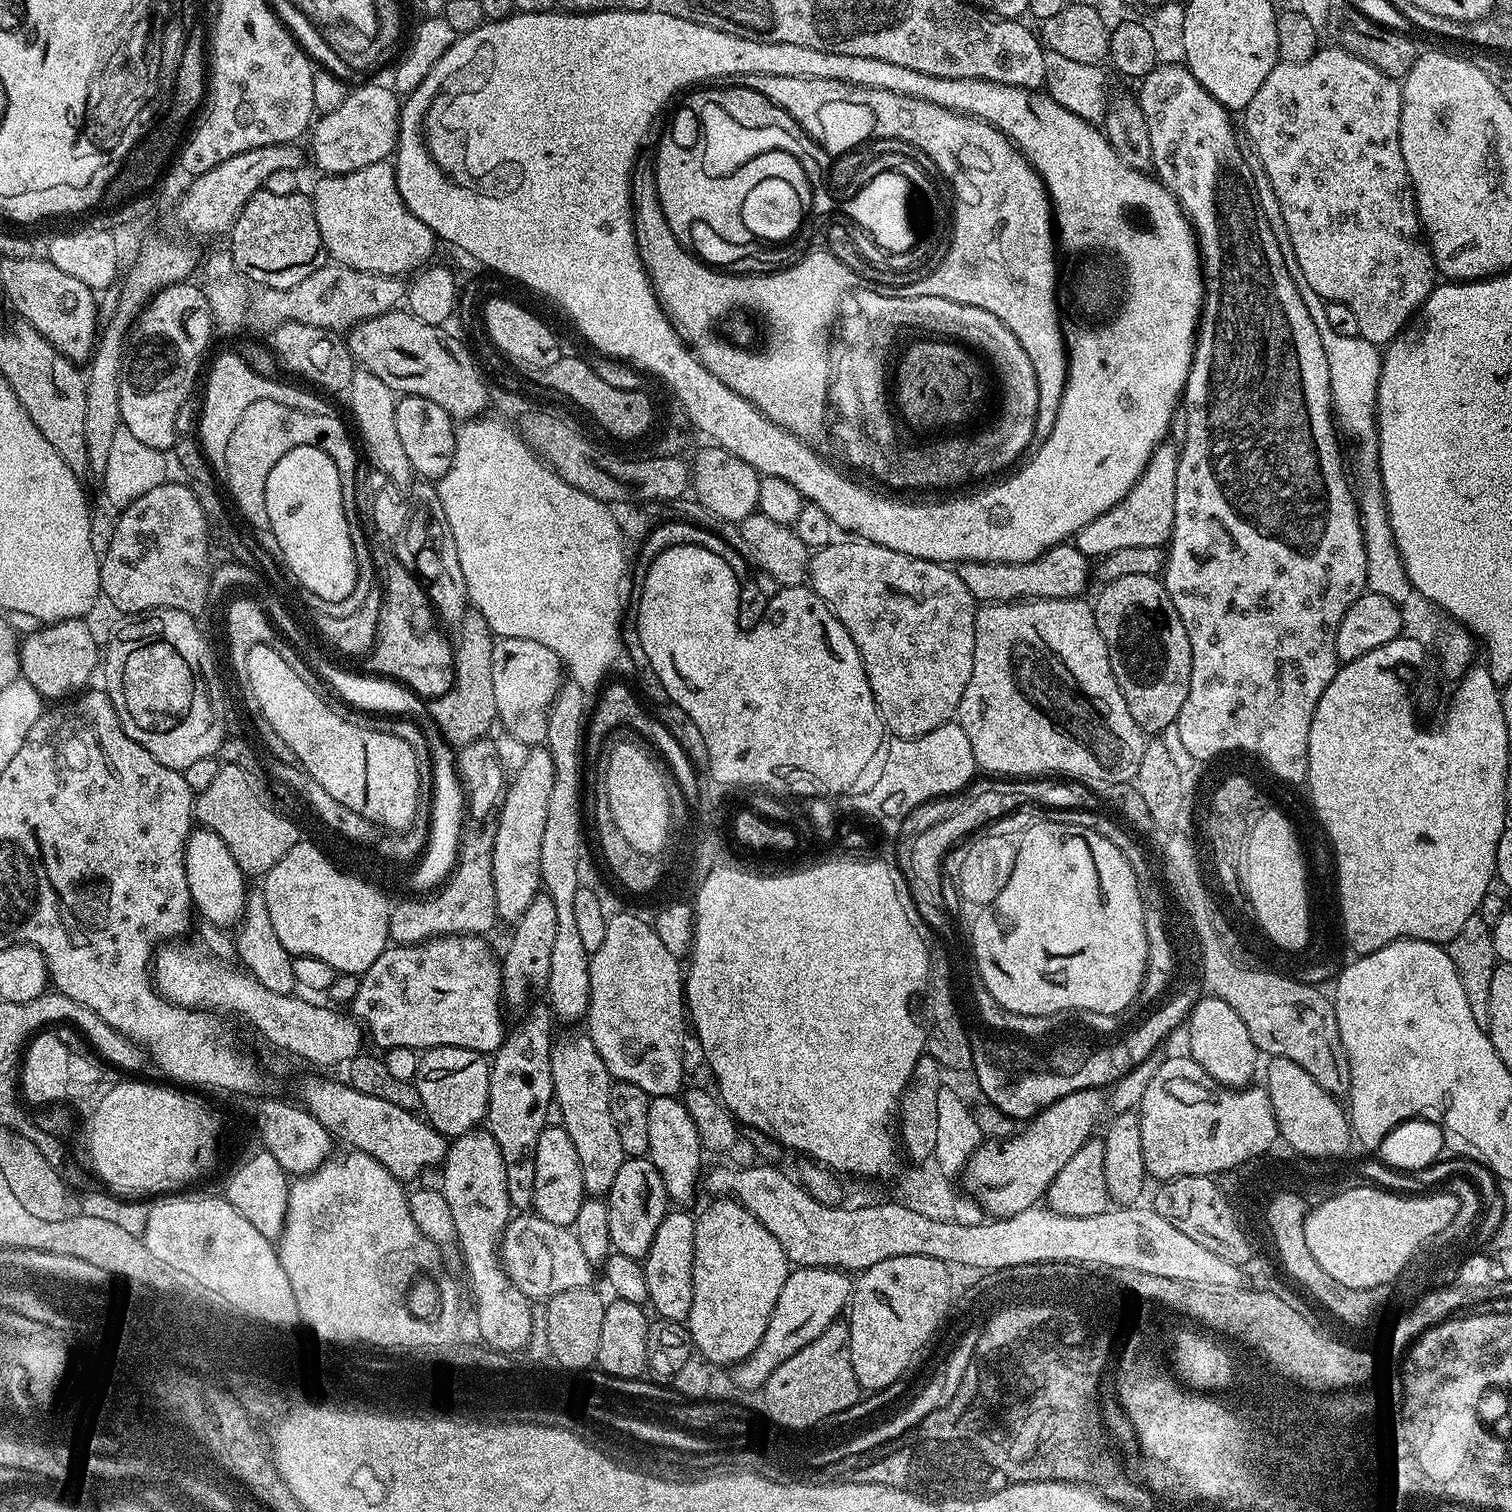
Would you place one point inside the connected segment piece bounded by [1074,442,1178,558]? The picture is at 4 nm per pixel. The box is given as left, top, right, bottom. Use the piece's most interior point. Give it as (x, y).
(1145, 515)

